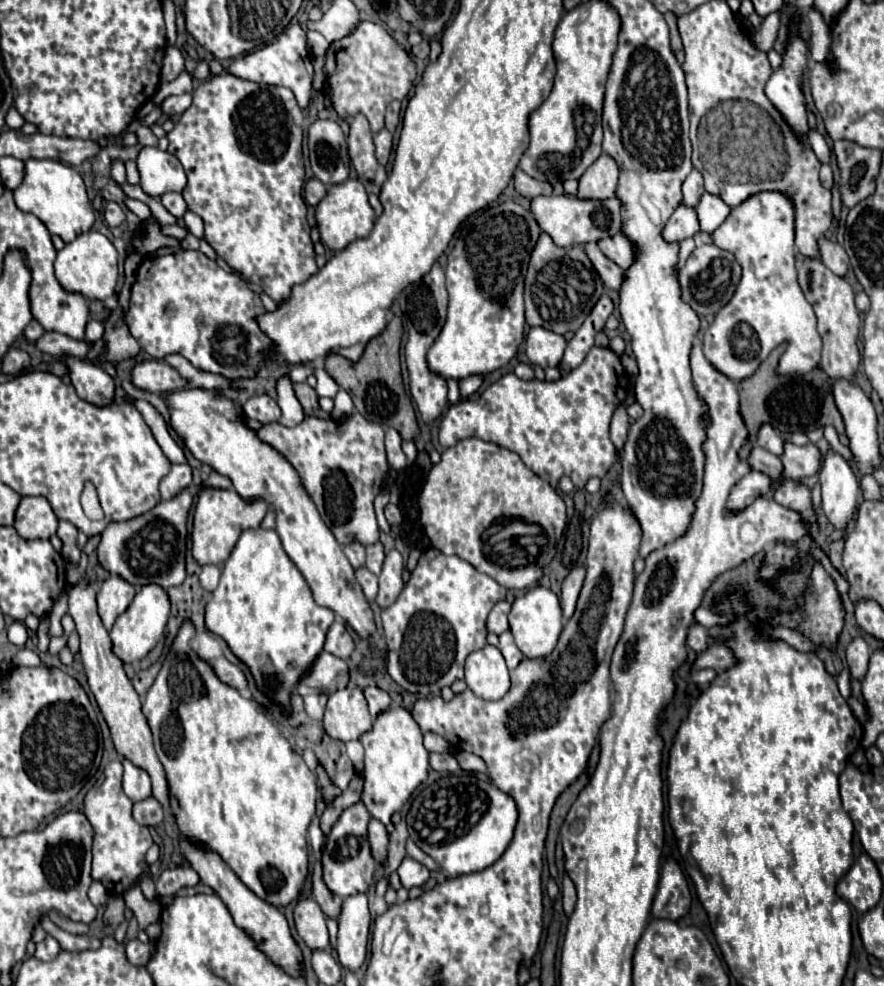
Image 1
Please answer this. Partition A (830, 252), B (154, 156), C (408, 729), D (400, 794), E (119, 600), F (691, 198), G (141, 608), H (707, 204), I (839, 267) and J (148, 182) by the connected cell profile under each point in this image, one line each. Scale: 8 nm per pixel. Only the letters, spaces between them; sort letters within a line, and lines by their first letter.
A I
B J
C D
E
F
G
H

